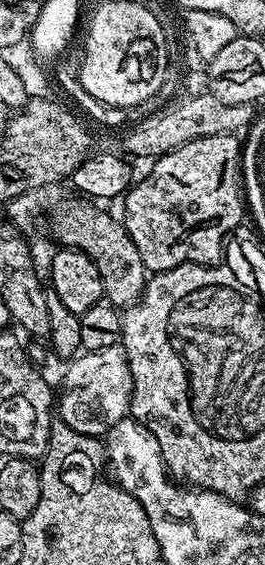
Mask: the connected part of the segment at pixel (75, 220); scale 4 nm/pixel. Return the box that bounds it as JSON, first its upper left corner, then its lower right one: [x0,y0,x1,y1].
[48,195,148,307]

